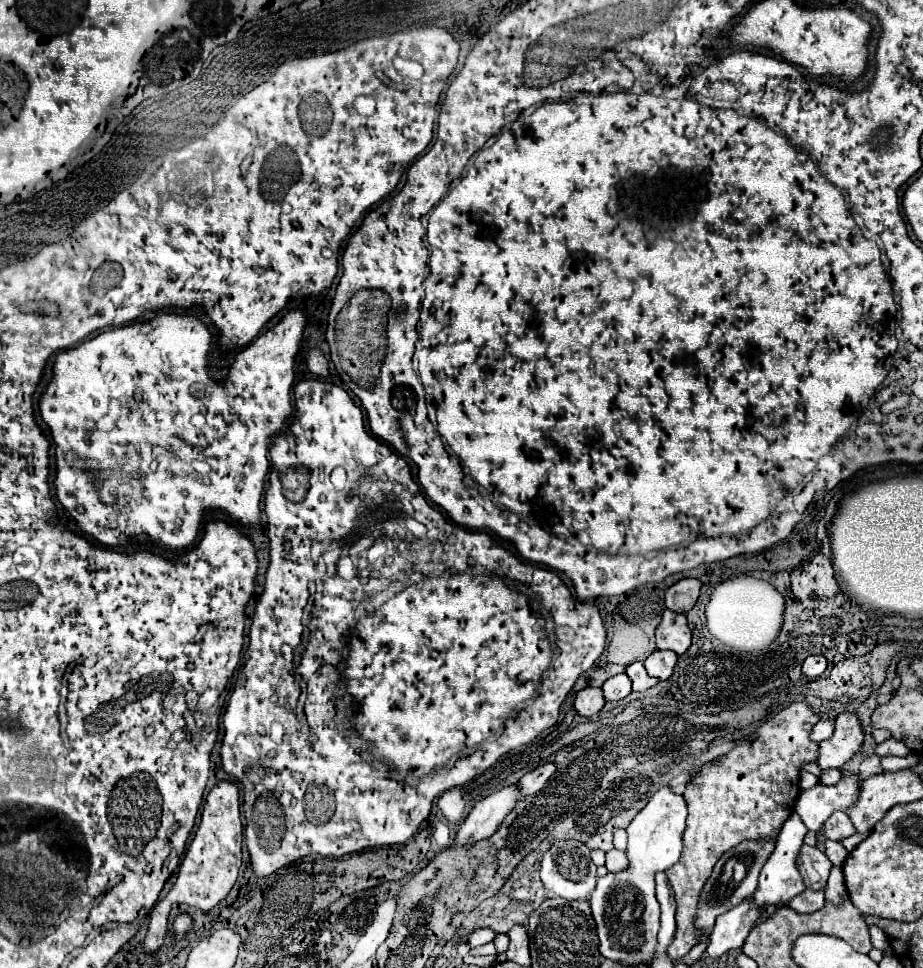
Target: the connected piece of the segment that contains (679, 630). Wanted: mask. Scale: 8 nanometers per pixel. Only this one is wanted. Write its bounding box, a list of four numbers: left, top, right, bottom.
[656,610,692,654]

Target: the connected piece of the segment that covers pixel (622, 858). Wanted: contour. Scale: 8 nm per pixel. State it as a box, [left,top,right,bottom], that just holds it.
[606,850,628,872]

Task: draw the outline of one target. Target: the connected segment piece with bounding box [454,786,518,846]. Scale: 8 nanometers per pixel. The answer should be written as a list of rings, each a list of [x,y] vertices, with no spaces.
[[[516,786],[502,788],[486,796],[484,800],[476,802],[470,816],[466,816],[466,820],[458,826],[454,844],[466,846],[466,844],[474,844],[478,840],[490,838],[498,830],[504,816],[512,812],[512,806],[516,806],[516,802],[518,802]]]

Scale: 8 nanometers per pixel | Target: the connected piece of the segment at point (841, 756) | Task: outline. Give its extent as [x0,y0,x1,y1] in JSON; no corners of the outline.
[816,712,864,770]

